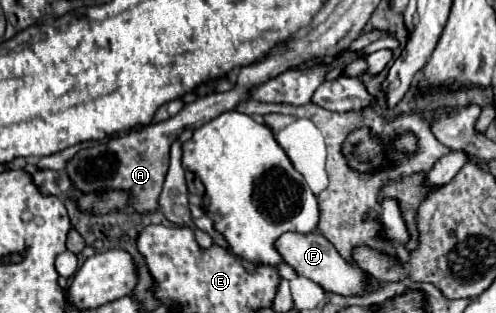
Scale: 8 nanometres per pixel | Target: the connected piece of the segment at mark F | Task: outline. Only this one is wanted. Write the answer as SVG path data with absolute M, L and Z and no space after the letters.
M284 233L276 241L276 249L280 251L282 259L296 269L298 275L312 279L314 283L324 287L328 293L336 293L336 295L344 295L344 297L352 297L352 295L362 297L362 295L370 295L370 293L376 293L378 289L382 289L378 279L374 279L364 269L348 263L346 259L342 259L340 253L334 249L334 245L320 233L306 233L306 235Z

